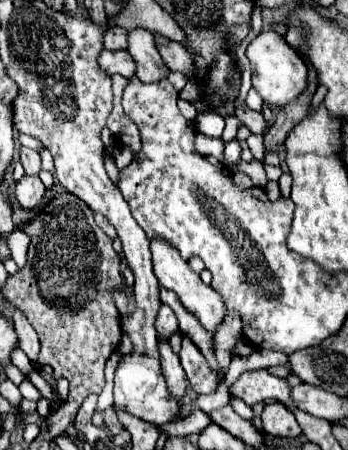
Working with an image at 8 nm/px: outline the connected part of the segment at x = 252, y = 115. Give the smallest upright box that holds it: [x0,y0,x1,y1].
[235,106,267,134]

